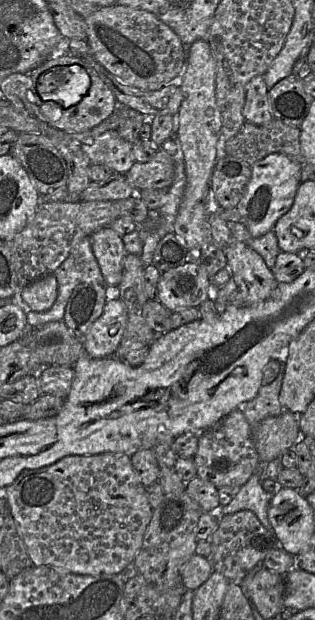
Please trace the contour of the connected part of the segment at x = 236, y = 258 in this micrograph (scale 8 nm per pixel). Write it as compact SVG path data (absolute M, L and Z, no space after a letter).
M233 241L224 253L244 304L256 304L270 297L278 282L257 252L244 242Z

